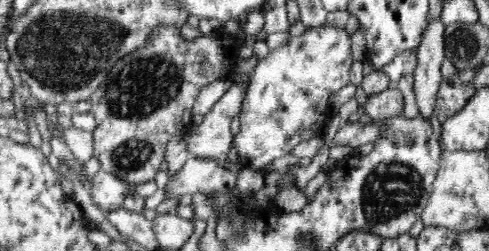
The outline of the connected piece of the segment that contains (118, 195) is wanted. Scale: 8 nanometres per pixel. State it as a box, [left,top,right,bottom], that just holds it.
[91,169,156,212]

